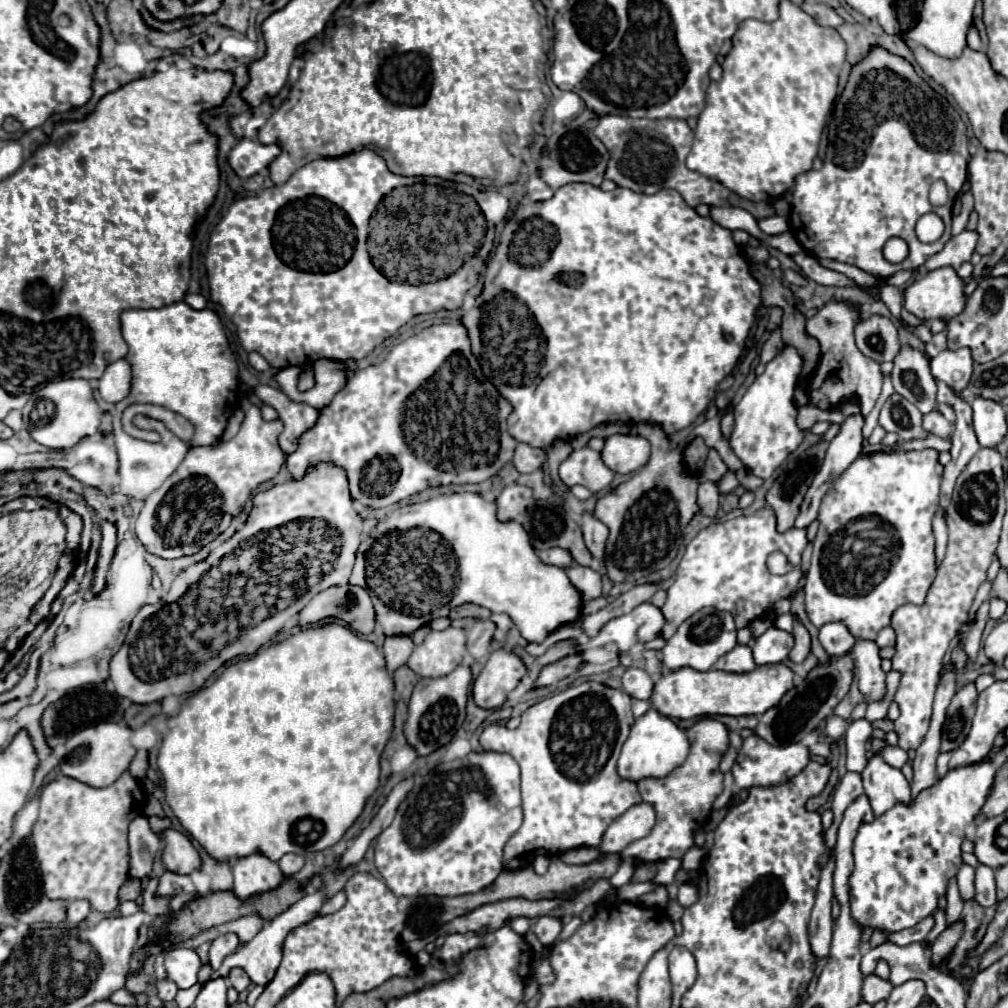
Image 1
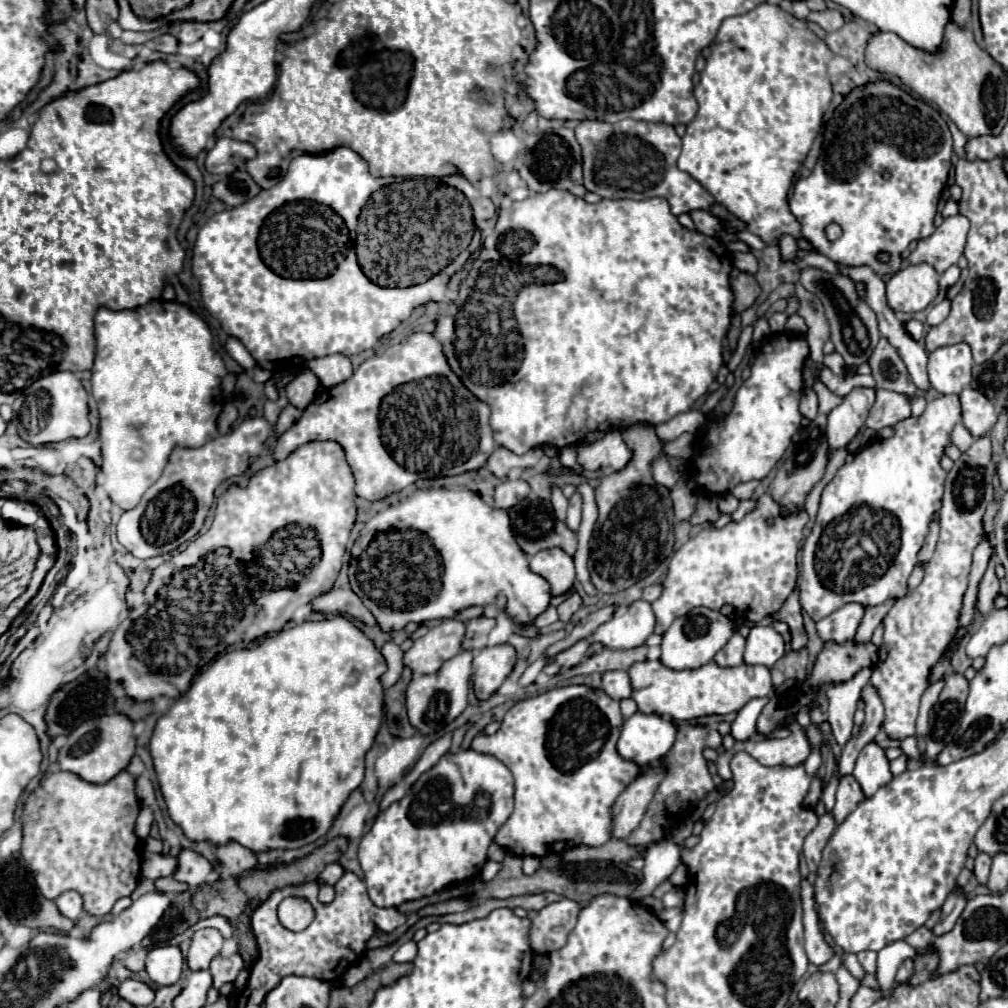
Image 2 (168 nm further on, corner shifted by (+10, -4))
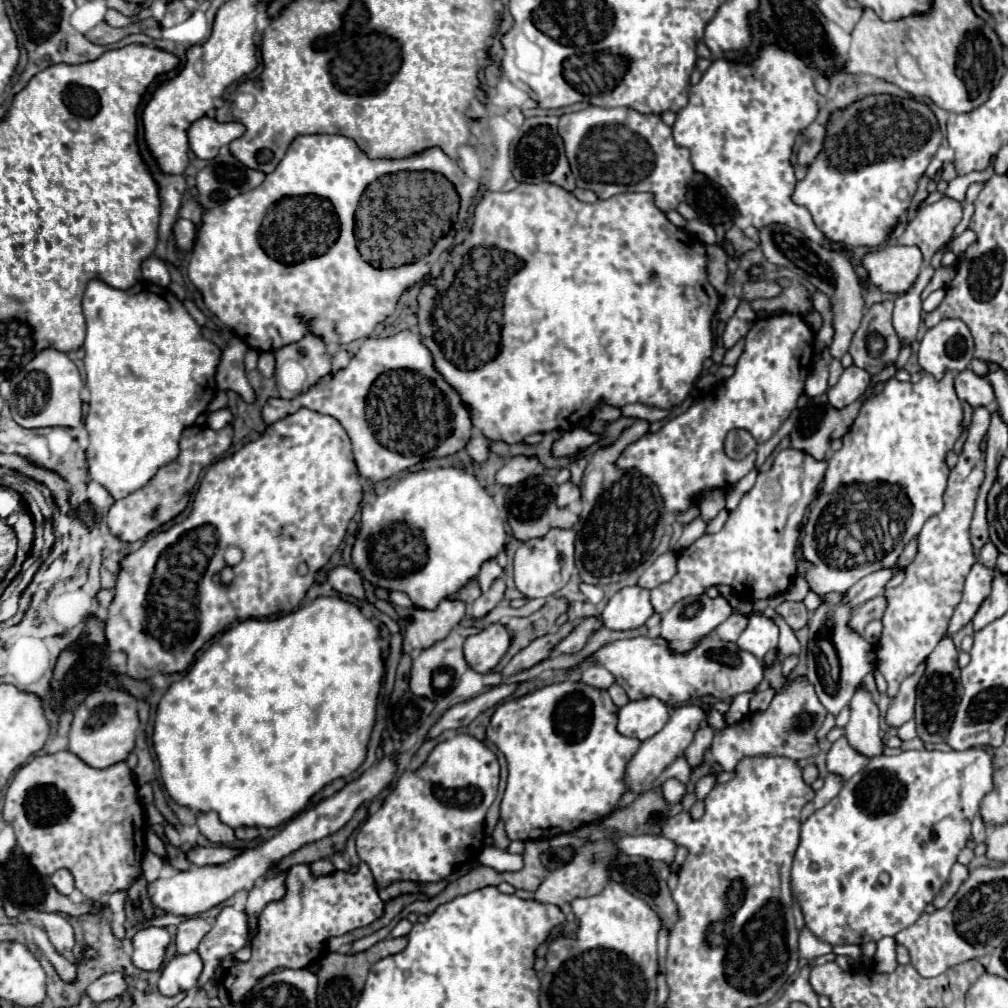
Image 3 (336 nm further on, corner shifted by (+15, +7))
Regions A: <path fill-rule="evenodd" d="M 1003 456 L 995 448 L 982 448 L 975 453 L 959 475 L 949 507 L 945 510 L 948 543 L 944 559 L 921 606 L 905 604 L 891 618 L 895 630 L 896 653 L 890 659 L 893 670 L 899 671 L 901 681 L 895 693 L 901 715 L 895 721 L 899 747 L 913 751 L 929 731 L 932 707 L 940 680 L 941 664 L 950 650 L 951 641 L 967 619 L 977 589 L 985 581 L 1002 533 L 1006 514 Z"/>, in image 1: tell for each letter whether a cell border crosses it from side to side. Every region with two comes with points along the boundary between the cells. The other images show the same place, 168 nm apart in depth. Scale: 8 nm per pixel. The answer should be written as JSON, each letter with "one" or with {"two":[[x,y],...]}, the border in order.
{"A":"one"}

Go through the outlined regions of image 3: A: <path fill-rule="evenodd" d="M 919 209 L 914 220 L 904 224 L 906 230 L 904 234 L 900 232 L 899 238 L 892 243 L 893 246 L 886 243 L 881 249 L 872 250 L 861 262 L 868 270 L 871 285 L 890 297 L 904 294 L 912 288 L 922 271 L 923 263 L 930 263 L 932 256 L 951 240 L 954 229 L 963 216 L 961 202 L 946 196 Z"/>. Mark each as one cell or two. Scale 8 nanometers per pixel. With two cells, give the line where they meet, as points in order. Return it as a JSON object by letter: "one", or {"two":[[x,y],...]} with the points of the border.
{"A":{"two":[[895,243],[916,246],[925,262]]}}

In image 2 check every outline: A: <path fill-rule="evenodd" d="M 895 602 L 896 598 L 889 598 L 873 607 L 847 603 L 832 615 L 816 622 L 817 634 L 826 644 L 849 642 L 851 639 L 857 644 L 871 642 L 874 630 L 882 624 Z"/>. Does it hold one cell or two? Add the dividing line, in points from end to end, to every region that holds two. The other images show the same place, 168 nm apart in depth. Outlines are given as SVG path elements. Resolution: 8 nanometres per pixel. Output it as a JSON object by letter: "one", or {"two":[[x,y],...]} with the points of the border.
{"A":{"two":[[868,607],[854,632],[854,638]]}}

